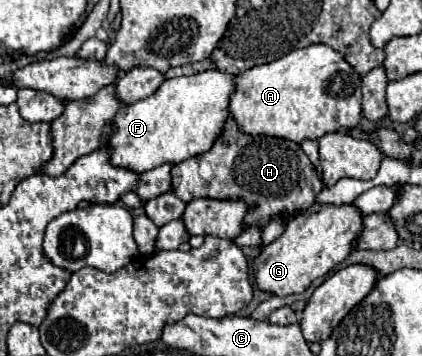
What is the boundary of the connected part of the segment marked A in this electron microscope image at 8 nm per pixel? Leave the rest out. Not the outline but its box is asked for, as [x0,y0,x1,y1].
[228,44,362,142]

